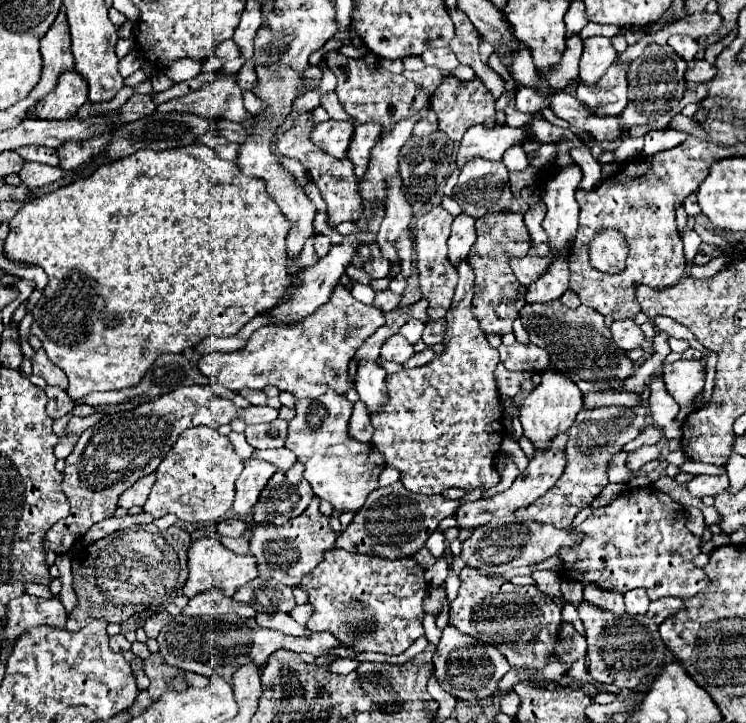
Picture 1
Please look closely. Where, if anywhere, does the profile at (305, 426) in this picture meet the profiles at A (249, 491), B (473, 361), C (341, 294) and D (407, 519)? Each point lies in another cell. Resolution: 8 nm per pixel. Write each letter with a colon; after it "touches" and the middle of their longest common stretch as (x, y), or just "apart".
A: apart
B: touches (379, 452)
C: touches (322, 394)
D: touches (366, 499)

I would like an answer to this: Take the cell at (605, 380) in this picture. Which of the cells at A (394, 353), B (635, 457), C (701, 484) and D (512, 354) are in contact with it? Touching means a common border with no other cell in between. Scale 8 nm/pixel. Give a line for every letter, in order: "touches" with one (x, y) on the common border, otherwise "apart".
A: apart
B: apart
C: apart
D: touches (544, 349)

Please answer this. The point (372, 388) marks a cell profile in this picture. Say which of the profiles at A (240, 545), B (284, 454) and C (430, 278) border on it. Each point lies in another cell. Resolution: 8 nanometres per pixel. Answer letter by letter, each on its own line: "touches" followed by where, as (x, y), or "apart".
A: apart
B: apart
C: apart

